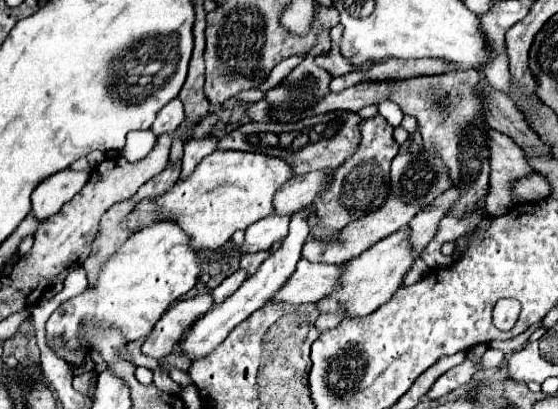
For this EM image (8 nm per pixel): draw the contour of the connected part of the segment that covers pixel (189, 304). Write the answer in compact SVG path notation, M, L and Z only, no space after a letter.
M204 293L204 295L196 295L192 299L178 301L156 323L152 335L142 345L142 353L148 355L148 357L154 357L154 359L162 359L162 357L170 355L172 349L174 349L174 345L184 335L184 331L196 319L200 319L200 315L204 315L206 311L210 311L212 305L214 303L212 303L212 295L210 293Z

